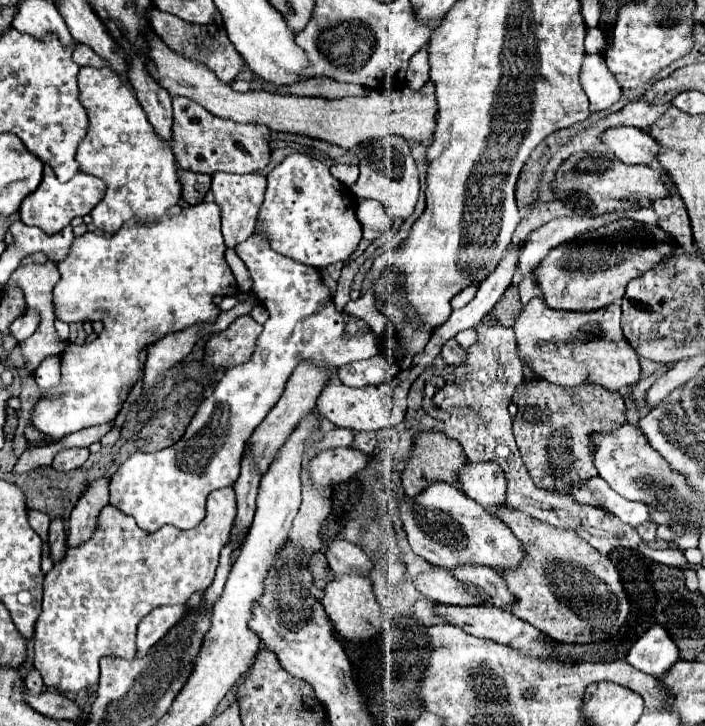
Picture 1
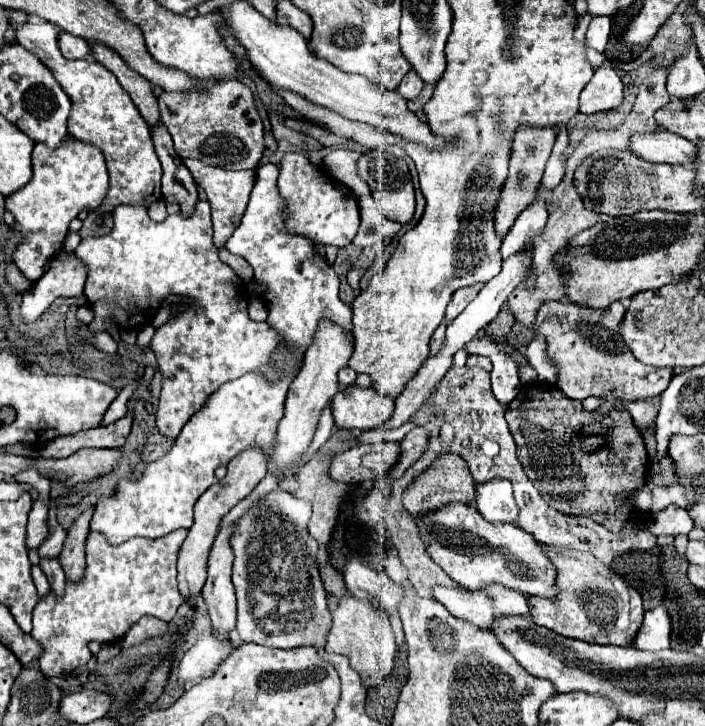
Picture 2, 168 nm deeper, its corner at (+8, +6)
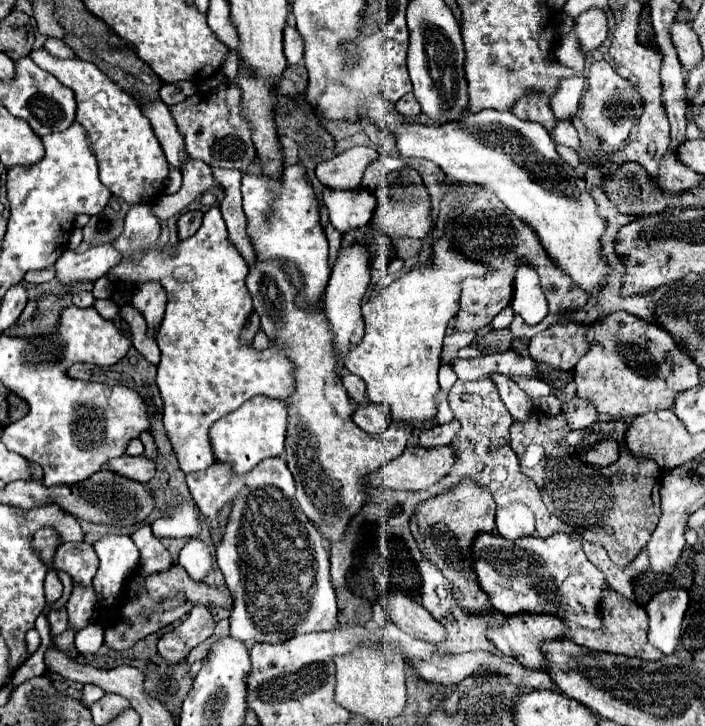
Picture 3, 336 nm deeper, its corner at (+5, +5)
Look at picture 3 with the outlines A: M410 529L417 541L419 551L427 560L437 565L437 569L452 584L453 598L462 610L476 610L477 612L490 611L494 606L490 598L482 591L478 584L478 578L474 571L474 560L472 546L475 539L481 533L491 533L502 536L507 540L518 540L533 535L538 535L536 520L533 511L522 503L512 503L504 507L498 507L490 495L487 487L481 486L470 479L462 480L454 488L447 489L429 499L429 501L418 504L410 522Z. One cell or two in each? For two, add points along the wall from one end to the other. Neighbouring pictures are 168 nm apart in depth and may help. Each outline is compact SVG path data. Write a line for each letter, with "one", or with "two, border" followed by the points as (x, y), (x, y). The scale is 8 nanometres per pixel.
A: two, border (498, 507), (495, 510), (495, 529), (498, 534)

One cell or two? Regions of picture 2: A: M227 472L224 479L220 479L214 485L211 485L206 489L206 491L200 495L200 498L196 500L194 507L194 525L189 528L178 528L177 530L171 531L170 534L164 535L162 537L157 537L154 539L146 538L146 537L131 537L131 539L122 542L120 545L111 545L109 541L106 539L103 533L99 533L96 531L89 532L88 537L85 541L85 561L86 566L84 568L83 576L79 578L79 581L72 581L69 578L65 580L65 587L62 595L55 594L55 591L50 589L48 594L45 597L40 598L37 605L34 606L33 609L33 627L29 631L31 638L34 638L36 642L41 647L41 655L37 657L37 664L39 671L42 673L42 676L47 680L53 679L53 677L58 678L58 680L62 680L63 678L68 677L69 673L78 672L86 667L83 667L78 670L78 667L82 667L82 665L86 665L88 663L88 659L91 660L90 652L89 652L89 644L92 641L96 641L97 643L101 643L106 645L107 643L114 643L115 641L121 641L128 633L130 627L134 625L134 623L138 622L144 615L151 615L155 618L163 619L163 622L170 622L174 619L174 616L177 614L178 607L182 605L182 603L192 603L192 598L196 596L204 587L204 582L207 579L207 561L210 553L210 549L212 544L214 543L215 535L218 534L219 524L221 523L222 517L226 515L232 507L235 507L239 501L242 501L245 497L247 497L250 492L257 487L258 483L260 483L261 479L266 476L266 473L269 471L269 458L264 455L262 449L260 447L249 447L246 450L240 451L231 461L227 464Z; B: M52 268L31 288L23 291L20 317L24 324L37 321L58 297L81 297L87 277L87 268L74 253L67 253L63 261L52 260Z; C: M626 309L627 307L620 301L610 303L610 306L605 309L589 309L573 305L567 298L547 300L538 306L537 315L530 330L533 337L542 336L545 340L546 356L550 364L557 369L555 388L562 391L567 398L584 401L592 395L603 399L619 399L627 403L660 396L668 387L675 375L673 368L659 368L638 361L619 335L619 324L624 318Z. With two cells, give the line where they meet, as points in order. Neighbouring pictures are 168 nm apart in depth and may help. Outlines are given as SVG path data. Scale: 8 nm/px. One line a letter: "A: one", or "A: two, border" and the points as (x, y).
A: two, border (189, 528), (177, 554), (176, 561), (176, 582), (185, 601)
B: one
C: one

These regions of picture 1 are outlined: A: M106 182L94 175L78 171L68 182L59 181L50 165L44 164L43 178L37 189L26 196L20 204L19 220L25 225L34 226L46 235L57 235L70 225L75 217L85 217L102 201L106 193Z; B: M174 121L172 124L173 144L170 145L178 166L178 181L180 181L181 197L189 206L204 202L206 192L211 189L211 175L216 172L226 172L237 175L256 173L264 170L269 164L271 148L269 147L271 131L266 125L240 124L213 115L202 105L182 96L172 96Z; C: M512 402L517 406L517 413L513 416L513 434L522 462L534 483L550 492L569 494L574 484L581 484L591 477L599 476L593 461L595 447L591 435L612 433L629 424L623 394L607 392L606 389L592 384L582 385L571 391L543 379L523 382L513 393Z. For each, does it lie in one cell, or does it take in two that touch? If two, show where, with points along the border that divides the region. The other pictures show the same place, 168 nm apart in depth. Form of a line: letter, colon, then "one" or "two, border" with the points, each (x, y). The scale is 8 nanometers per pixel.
A: one
B: two, border (178, 166), (194, 172), (210, 176)
C: one

